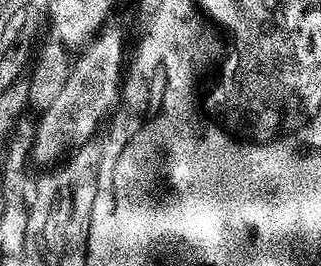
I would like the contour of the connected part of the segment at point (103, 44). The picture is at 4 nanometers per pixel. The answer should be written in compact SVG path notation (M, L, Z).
M103 31L78 54L65 87L47 110L38 114L39 126L35 129L35 142L29 148L29 157L39 165L55 165L64 160L68 151L82 147L100 128L99 120L106 118L111 107L121 97L121 76L124 72L123 37L119 33Z

